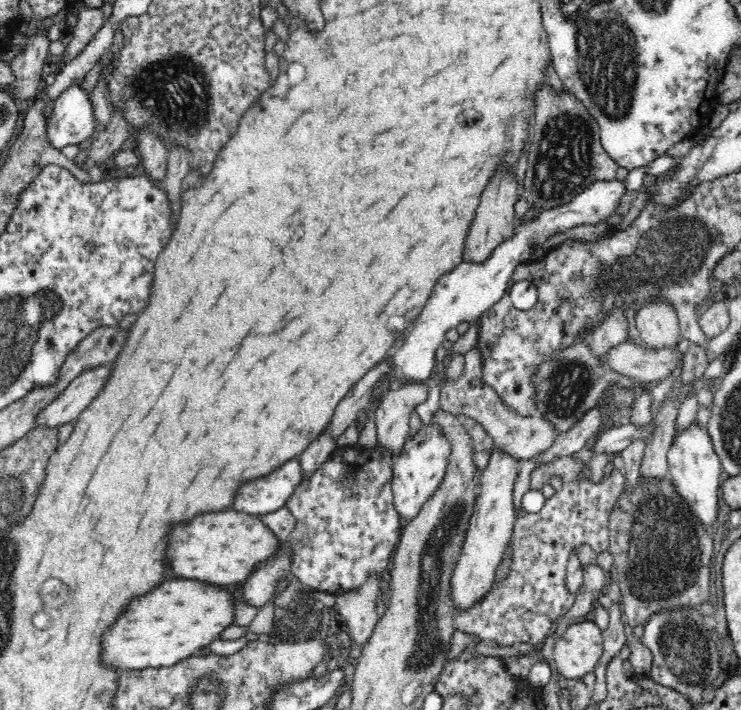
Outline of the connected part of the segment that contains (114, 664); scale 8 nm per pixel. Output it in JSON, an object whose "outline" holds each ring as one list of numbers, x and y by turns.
{"outline":[[194,579,164,582,160,588,152,590,148,596,134,600,128,606,128,610,122,612,122,616,112,626,112,630,106,632,104,642,102,642,104,646,102,660,104,664,108,664,108,668,119,671,173,666,190,656,200,654,202,648,209,647,219,640,222,632,233,626,234,602,240,600,231,595,231,590,207,582]]}

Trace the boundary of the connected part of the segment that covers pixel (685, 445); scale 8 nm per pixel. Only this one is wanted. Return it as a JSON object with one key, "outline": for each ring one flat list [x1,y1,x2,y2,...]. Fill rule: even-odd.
{"outline":[[694,422,690,428,680,430,674,435,672,444,667,452,667,463,672,485,676,487,678,496,690,505,692,514,698,517,702,526,710,528,718,516,718,490,720,490,720,473,722,463,714,445,710,442,707,428]]}

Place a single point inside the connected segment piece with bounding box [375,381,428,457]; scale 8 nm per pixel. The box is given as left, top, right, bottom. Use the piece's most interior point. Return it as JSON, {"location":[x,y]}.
{"location":[392,416]}

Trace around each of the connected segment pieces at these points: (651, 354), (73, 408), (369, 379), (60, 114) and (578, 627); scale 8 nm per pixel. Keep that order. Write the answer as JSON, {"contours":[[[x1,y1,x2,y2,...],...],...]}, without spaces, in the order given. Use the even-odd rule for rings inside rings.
{"contours":[[[624,341,614,345,605,354,605,362,609,367,618,372,634,378,637,387,654,385,664,380,671,372,683,364,682,353,678,347,641,347,633,341]],[[111,365,86,370,62,390,62,394,36,416,36,428,59,428,74,421,110,378]],[[404,336,396,340,389,348,389,354,381,363,375,364,370,370,346,393,346,396,338,403,330,424,324,428,327,434,332,435,336,441,345,430,355,422,357,415,371,403,372,388,382,382,392,372,392,356,394,352,404,344]],[[83,78,70,85,64,92,58,95,53,102,53,114,50,119,46,117,46,139,50,141,51,147,59,151,62,148,85,145,92,136,96,136,96,128,99,122,94,115,94,107,90,101,90,95,82,87]],[[577,621,554,646,554,662,562,681,580,680,595,670,604,654,604,636,594,621]]]}

